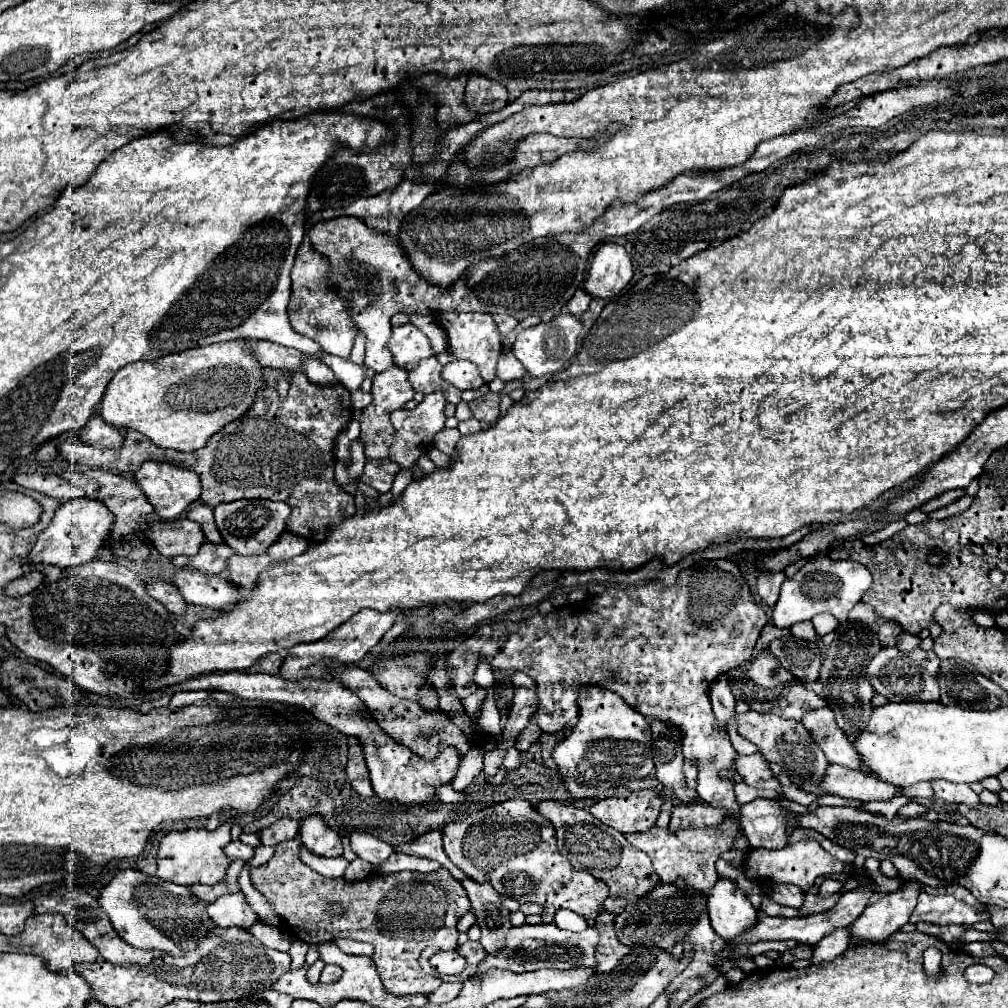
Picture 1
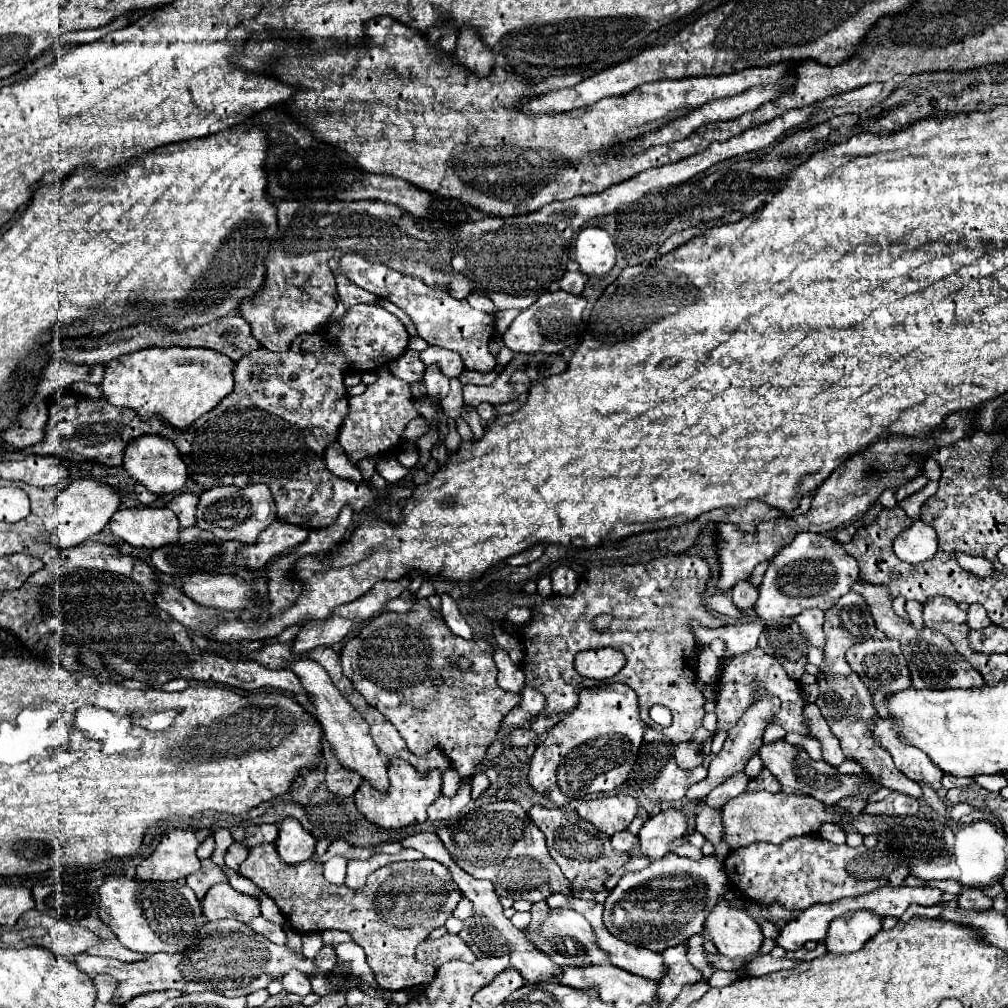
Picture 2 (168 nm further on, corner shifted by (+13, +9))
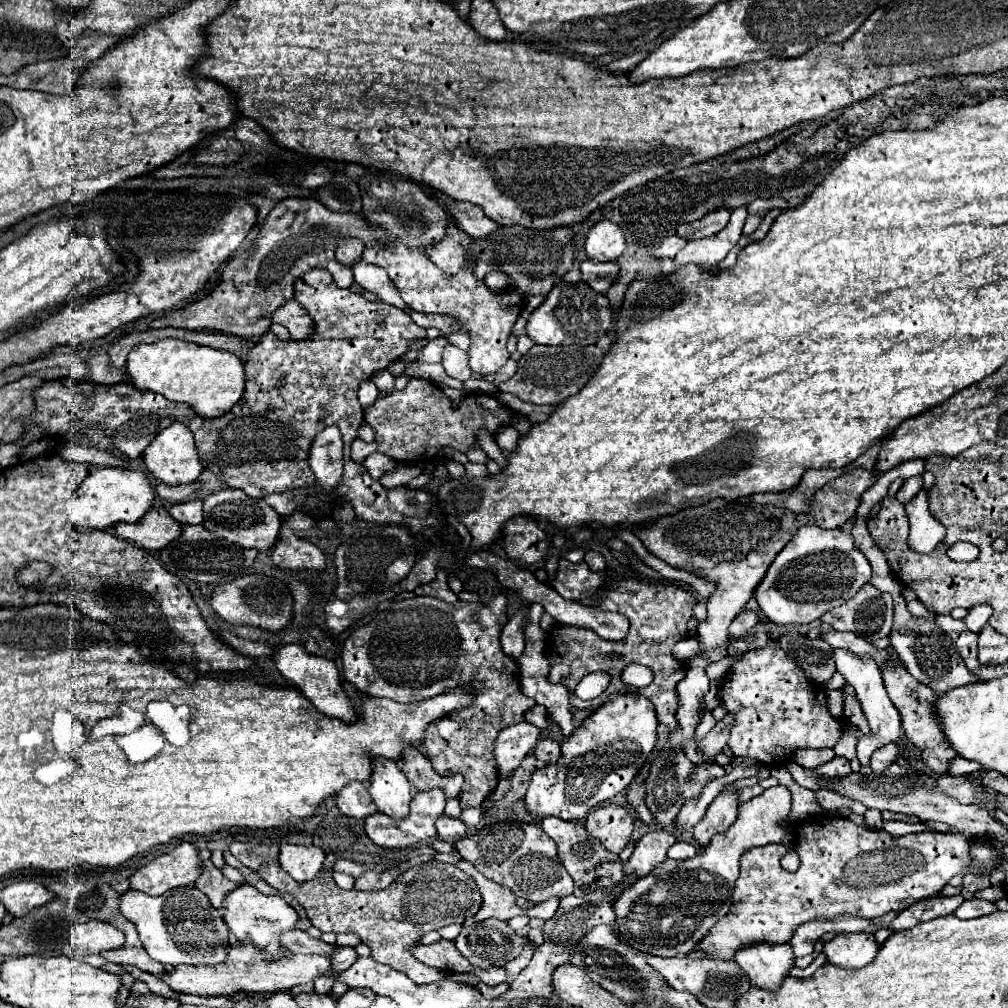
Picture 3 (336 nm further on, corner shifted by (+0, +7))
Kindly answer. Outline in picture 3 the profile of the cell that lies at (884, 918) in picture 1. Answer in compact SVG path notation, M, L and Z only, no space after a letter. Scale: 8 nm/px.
M838 933L832 941L824 943L828 963L844 969L860 969L868 965L878 949L872 933Z

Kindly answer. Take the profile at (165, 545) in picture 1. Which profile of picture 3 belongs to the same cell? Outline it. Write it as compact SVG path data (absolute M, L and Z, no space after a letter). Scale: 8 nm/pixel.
M160 507L150 509L138 523L116 523L114 533L120 539L146 551L160 551L180 537L182 527L164 507Z

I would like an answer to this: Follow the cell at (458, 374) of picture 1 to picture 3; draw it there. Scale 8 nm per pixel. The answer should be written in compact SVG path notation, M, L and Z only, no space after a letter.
M442 335L438 339L432 339L426 343L426 347L418 353L420 363L440 363L442 361L442 351L448 345L448 339Z

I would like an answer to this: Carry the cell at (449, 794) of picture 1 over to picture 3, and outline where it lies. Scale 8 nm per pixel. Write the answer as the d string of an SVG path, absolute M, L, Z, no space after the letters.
M446 813L440 815L440 819L436 819L436 829L440 839L444 841L456 841L466 835L466 823L460 817L448 817Z

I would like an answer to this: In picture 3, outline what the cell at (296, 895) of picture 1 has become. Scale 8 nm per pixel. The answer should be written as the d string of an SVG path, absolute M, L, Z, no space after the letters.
M266 861L260 865L258 869L260 877L270 883L272 887L276 887L280 893L290 893L306 911L308 919L312 921L314 927L318 927L320 931L332 931L332 933L356 933L360 935L360 939L372 949L372 959L376 959L378 963L384 963L404 975L408 975L414 983L434 983L438 979L444 979L446 975L442 971L436 971L420 961L416 961L416 957L410 953L412 947L416 947L422 939L424 933L434 931L434 929L442 929L450 923L464 923L466 917L472 917L478 909L480 909L480 893L478 887L474 883L472 877L468 877L462 869L458 869L452 863L442 863L442 861L428 861L424 865L414 865L410 869L406 869L394 883L390 883L386 889L382 891L344 891L340 889L334 879L332 879L332 869L320 869L318 875L310 881L294 881L282 867L278 861Z

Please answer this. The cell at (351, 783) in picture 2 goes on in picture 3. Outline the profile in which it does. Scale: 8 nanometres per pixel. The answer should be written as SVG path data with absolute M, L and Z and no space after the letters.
M360 781L348 783L336 797L336 805L344 815L350 815L356 819L366 819L370 813L376 811L374 799L368 795L366 785Z

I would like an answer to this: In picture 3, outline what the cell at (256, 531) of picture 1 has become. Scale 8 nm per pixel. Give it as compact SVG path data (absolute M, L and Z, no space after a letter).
M222 489L204 499L204 523L208 531L228 539L230 543L238 543L246 549L254 547L258 551L268 551L274 547L278 539L278 531L282 525L282 515L276 513L264 499L248 497L242 489Z

